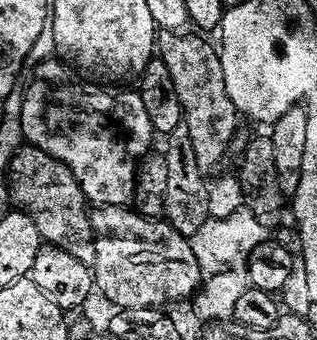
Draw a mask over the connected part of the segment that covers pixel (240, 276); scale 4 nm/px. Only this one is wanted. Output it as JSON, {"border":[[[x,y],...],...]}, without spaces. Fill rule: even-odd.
{"border":[[[247,206],[241,207],[227,217],[210,217],[204,222],[199,231],[190,237],[192,251],[195,253],[195,260],[199,263],[201,285],[194,295],[191,305],[194,306],[199,317],[205,322],[224,321],[228,319],[235,308],[236,301],[243,296],[244,292],[250,289],[249,273],[247,272],[247,260],[255,246],[268,241],[269,230],[259,219],[250,212]]]}

